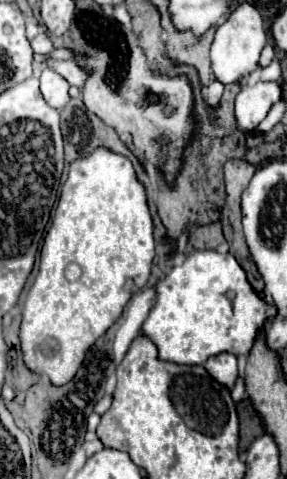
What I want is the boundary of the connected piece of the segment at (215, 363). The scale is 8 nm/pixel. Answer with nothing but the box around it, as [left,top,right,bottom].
[204,353,238,389]

